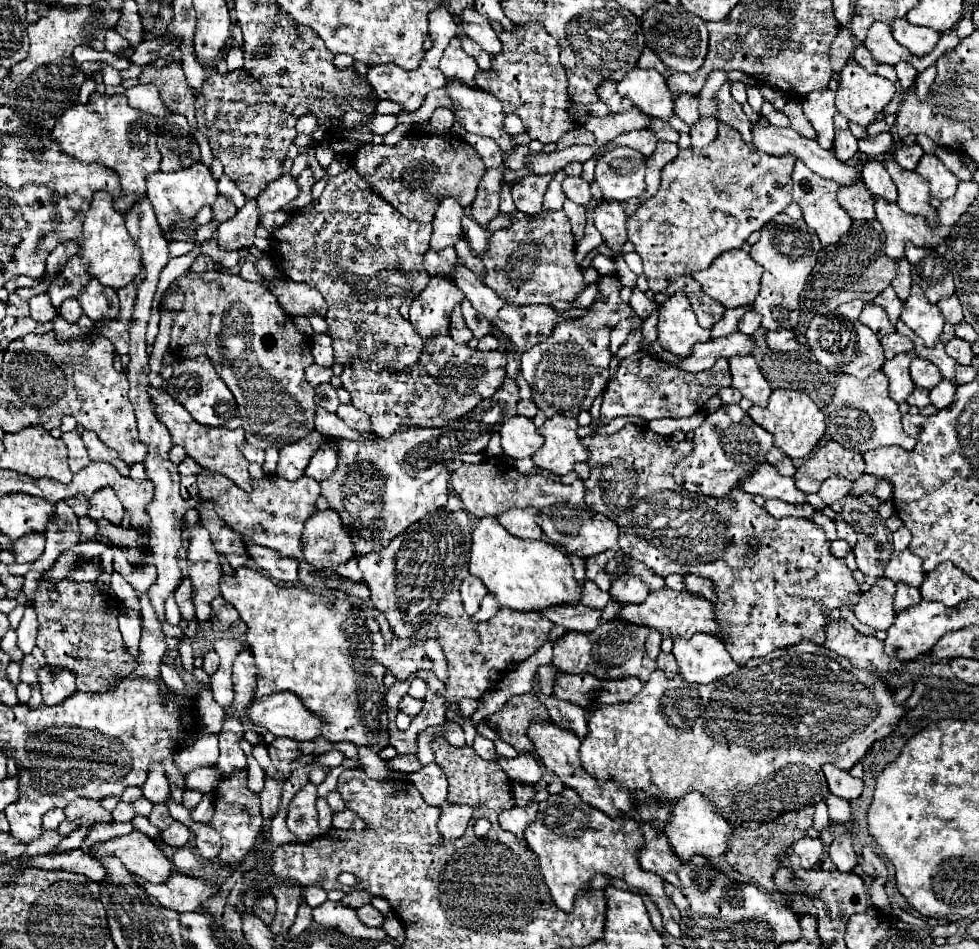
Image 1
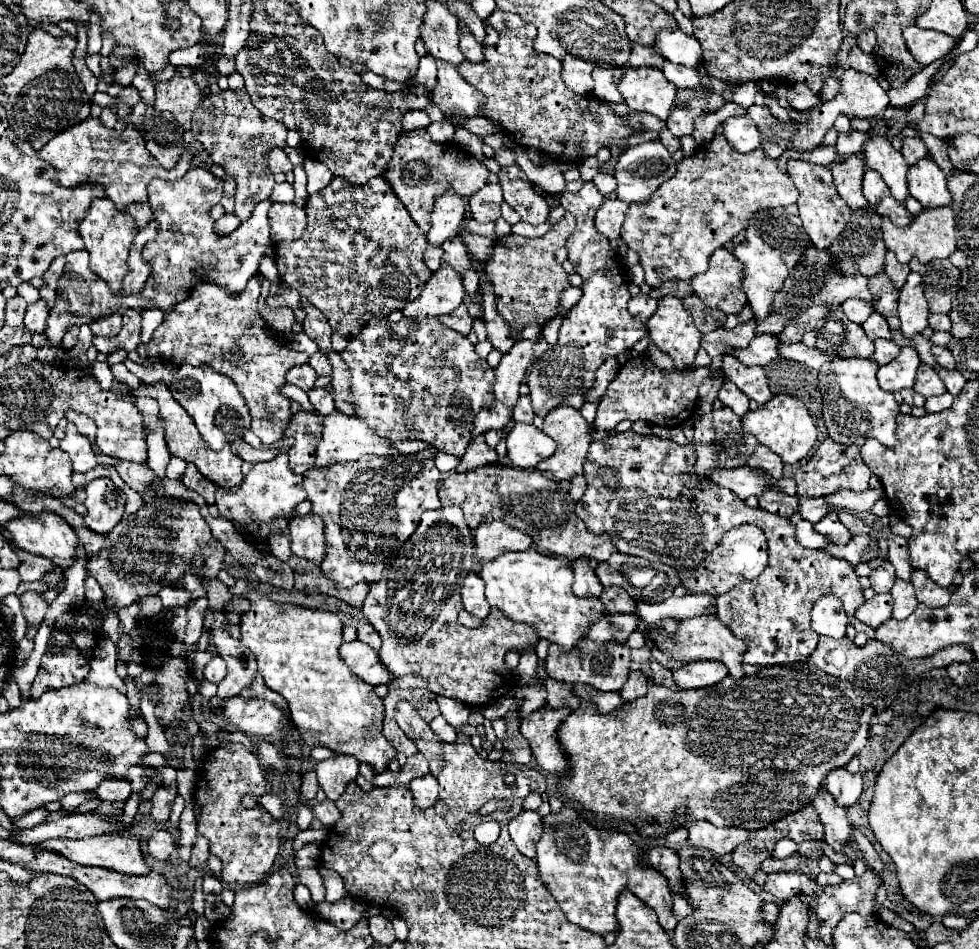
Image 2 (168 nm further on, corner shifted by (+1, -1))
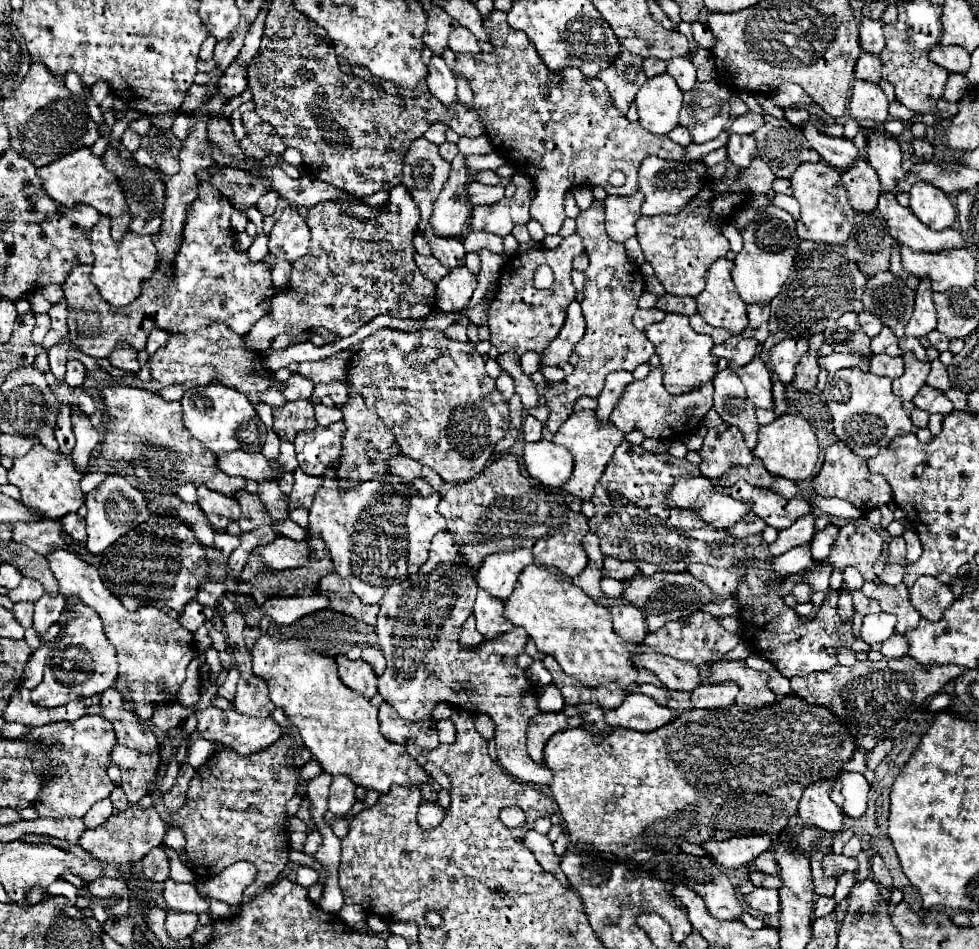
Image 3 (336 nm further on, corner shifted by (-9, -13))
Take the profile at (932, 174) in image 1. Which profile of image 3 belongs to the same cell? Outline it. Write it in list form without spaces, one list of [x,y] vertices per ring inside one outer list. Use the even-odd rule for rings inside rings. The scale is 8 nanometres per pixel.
[[[915,182],[909,190],[909,208],[929,228],[943,230],[955,220],[955,208],[947,194],[933,184]]]

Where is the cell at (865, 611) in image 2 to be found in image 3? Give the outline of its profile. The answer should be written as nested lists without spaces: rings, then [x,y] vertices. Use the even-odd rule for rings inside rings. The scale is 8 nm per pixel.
[[[879,612],[879,614],[869,614],[863,618],[863,628],[861,628],[861,638],[867,644],[881,644],[885,642],[891,634],[895,632],[895,616]]]

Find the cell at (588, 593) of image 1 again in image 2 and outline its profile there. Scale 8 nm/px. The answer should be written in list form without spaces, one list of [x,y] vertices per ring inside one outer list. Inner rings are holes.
[[[579,558],[575,562],[575,582],[573,582],[573,592],[577,596],[583,596],[583,598],[599,598],[601,592],[603,592],[603,586],[601,582],[597,580],[595,572],[591,570],[587,558]]]

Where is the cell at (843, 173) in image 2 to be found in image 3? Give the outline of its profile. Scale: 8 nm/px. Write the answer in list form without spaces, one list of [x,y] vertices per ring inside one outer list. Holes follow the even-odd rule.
[[[861,154],[851,168],[847,168],[841,174],[849,202],[855,210],[873,210],[877,206],[877,198],[881,194],[881,184],[877,172],[871,168],[871,164]]]

